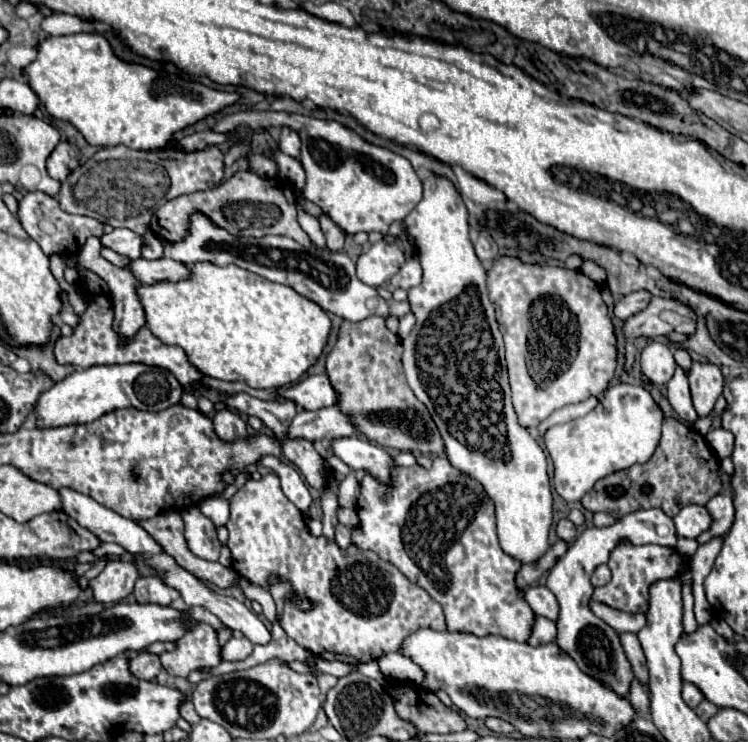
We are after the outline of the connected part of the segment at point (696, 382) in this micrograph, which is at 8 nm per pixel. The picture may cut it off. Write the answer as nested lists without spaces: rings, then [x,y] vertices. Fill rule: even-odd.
[[[693,362],[689,368],[689,386],[691,386],[691,396],[693,396],[693,406],[699,414],[699,418],[707,416],[715,400],[719,398],[723,390],[723,374],[721,368],[709,362]]]

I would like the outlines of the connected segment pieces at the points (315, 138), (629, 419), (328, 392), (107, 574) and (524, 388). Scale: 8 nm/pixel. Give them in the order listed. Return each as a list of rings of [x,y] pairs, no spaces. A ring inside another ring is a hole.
[[[237,112],[223,116],[215,132],[231,132],[237,126],[249,126],[253,130],[265,128],[265,124],[285,124],[301,138],[301,164],[307,174],[303,188],[305,200],[317,204],[347,236],[357,232],[388,234],[391,222],[403,220],[421,200],[423,188],[407,158],[369,144],[351,128],[335,120],[319,120],[291,112]]]
[[[617,384],[607,388],[597,408],[587,416],[551,426],[543,440],[555,466],[553,486],[557,494],[567,502],[577,502],[597,480],[649,460],[661,438],[661,420],[663,412],[649,390],[633,384]]]
[[[325,374],[307,376],[305,380],[299,380],[293,386],[277,388],[277,394],[287,400],[293,400],[305,410],[319,410],[337,402],[337,392],[333,392],[333,386],[329,384],[329,378]]]
[[[109,560],[105,570],[91,580],[93,600],[95,602],[119,602],[133,592],[135,580],[139,578],[139,570],[135,562],[123,560]]]
[[[499,256],[487,270],[487,288],[505,340],[513,408],[523,428],[539,426],[539,422],[543,422],[555,410],[605,392],[617,368],[617,336],[609,310],[601,298],[601,288],[595,280],[577,270],[537,266],[527,264],[515,256]],[[529,368],[541,368],[539,382],[529,374]]]

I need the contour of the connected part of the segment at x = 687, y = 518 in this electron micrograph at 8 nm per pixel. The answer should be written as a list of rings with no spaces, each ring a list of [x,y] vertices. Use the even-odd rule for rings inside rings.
[[[691,504],[691,506],[681,508],[681,512],[673,518],[673,522],[675,522],[677,536],[697,538],[701,532],[705,532],[705,528],[709,528],[711,516],[705,506]]]

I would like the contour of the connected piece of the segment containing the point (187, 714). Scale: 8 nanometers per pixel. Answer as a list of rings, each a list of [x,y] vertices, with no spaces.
[[[185,698],[185,702],[181,702],[181,706],[179,706],[179,714],[181,714],[181,718],[185,718],[189,724],[195,724],[197,720],[201,720],[201,718],[197,716],[195,708],[193,708],[193,702],[191,702],[189,698]]]

